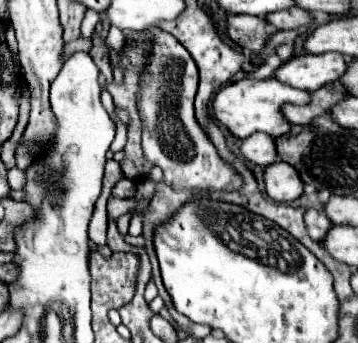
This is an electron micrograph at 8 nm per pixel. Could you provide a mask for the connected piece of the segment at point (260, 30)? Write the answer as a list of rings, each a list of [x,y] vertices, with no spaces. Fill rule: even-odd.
[[[226,16],[226,34],[228,38],[242,46],[242,48],[250,48],[250,50],[260,50],[270,34],[266,20],[262,20],[260,16]]]

